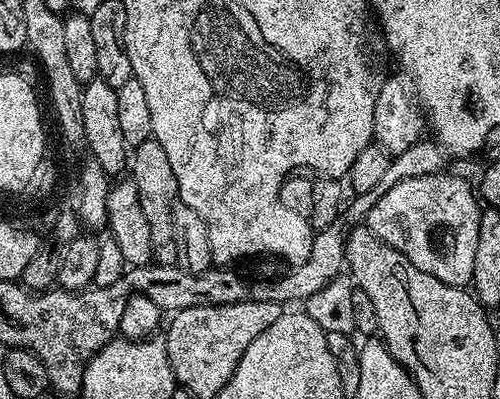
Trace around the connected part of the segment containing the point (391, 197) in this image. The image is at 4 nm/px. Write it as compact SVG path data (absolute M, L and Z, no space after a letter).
M439 172L428 176L412 176L408 180L400 180L372 204L366 213L364 222L385 246L396 248L420 272L428 272L428 276L436 276L449 286L465 287L473 279L474 265L476 264L476 235L480 232L480 216L483 207L480 205L479 195L458 174Z

